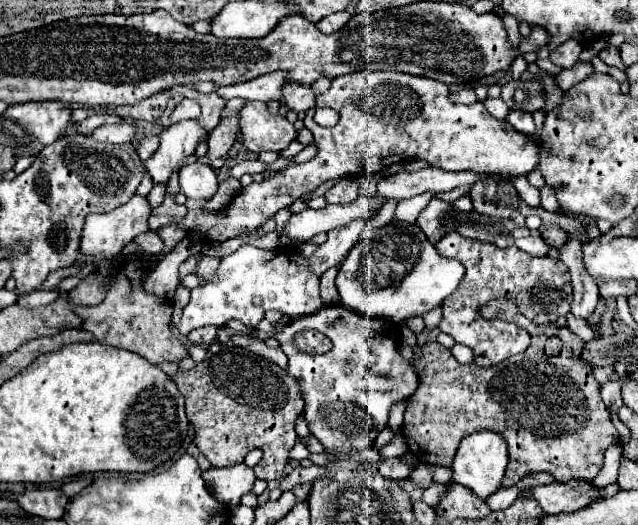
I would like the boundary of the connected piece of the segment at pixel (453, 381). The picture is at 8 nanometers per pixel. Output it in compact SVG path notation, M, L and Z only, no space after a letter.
M495 299L489 301L479 309L481 317L493 319L496 312L501 317L505 312L511 312L511 321L521 329L527 329L533 335L531 349L523 351L521 355L509 357L497 365L491 367L479 367L477 363L461 365L447 347L439 343L425 343L425 345L415 345L415 359L413 367L417 375L421 377L421 385L417 387L415 395L411 397L411 403L405 411L405 425L403 425L403 437L407 441L407 447L411 455L417 461L425 463L435 463L435 465L445 465L451 467L451 461L455 457L455 451L461 443L463 437L481 431L501 431L503 439L507 441L509 449L509 465L505 471L503 487L511 487L519 483L529 471L547 471L551 473L557 481L565 479L593 479L601 467L603 467L603 453L611 443L617 443L619 435L617 429L611 423L609 411L603 405L599 397L599 383L593 377L593 371L589 369L587 363L579 359L579 349L583 347L583 341L573 335L569 329L559 329L563 335L563 351L557 357L545 355L545 339L549 337L549 331L555 335L555 325L535 325L533 321L525 319L518 311L518 307L507 299Z

